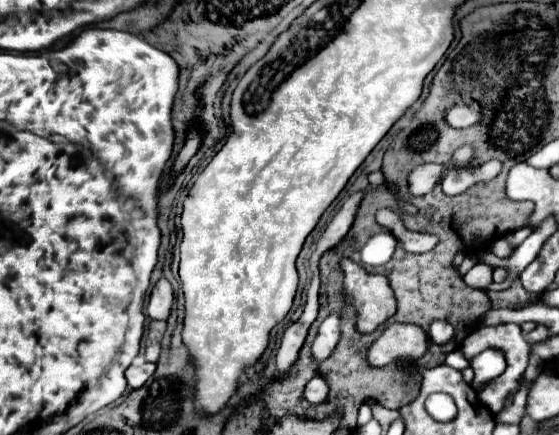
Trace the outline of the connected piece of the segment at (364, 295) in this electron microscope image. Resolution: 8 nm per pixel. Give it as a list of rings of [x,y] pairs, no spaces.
[[[343,259],[341,269],[345,273],[345,295],[357,307],[357,329],[373,333],[397,311],[393,289],[385,275],[369,275],[351,259]]]

